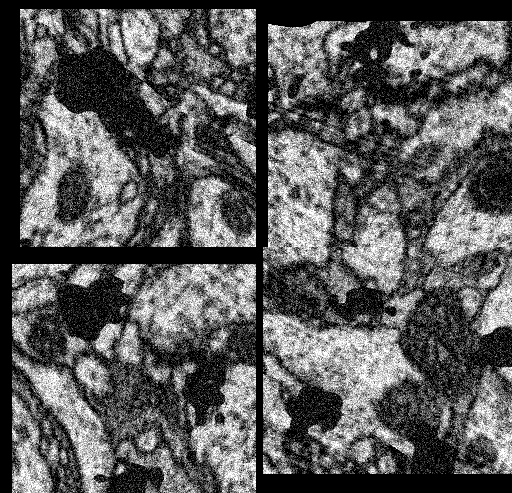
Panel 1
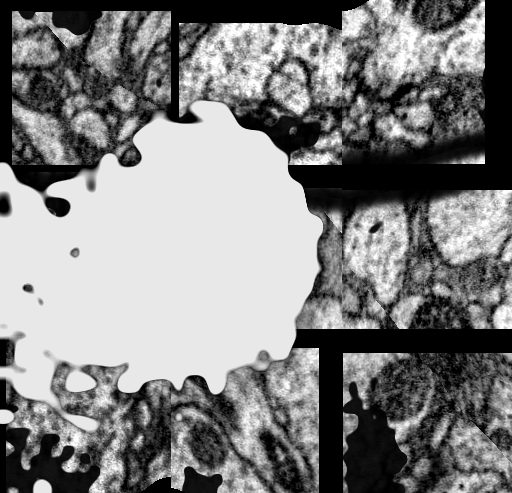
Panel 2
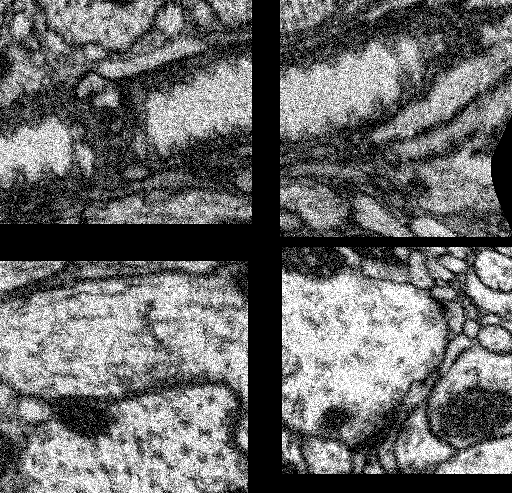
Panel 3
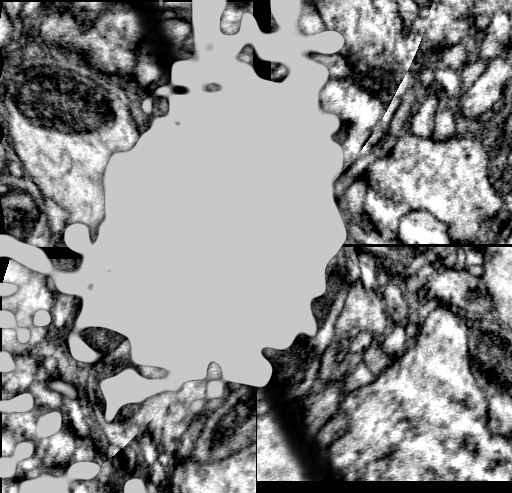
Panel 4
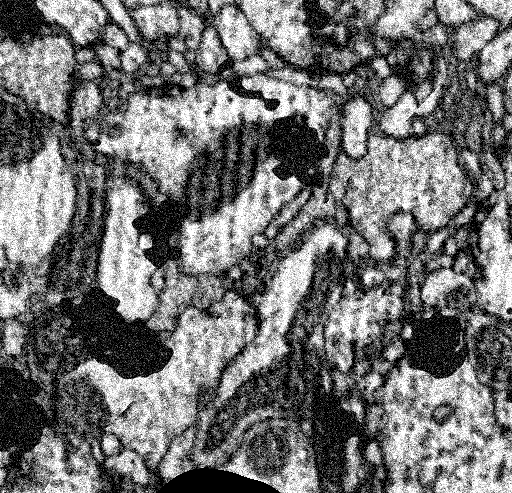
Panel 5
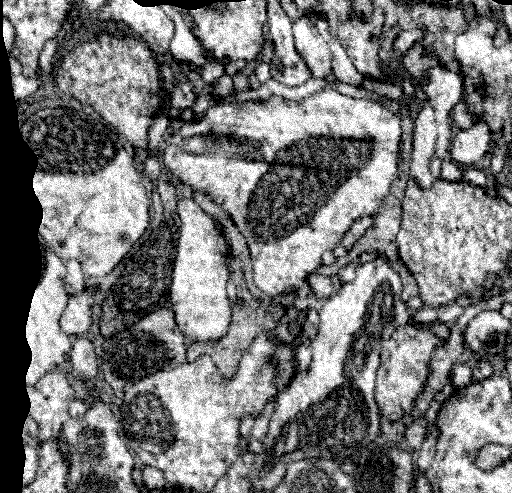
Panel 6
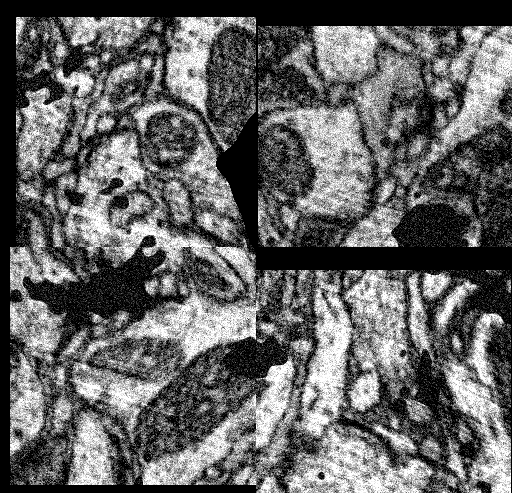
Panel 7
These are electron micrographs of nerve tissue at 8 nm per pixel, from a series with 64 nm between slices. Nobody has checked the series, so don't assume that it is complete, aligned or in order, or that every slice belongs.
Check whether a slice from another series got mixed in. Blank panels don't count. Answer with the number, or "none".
3

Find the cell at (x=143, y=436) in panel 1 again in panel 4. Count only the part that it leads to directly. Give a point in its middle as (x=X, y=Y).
(x=423, y=126)

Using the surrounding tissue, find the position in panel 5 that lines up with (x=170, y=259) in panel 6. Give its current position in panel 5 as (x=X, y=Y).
(x=98, y=244)

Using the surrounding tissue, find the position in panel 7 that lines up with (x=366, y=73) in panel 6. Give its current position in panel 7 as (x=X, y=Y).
(x=275, y=318)

